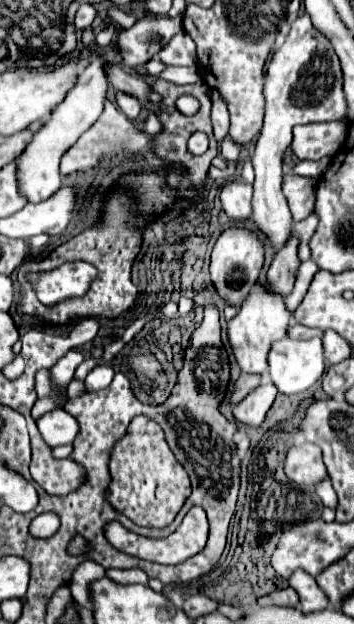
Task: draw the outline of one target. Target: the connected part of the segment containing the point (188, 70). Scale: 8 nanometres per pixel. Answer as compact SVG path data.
M168 66L161 75L165 80L179 85L192 84L201 79L200 71L197 66L180 67Z

